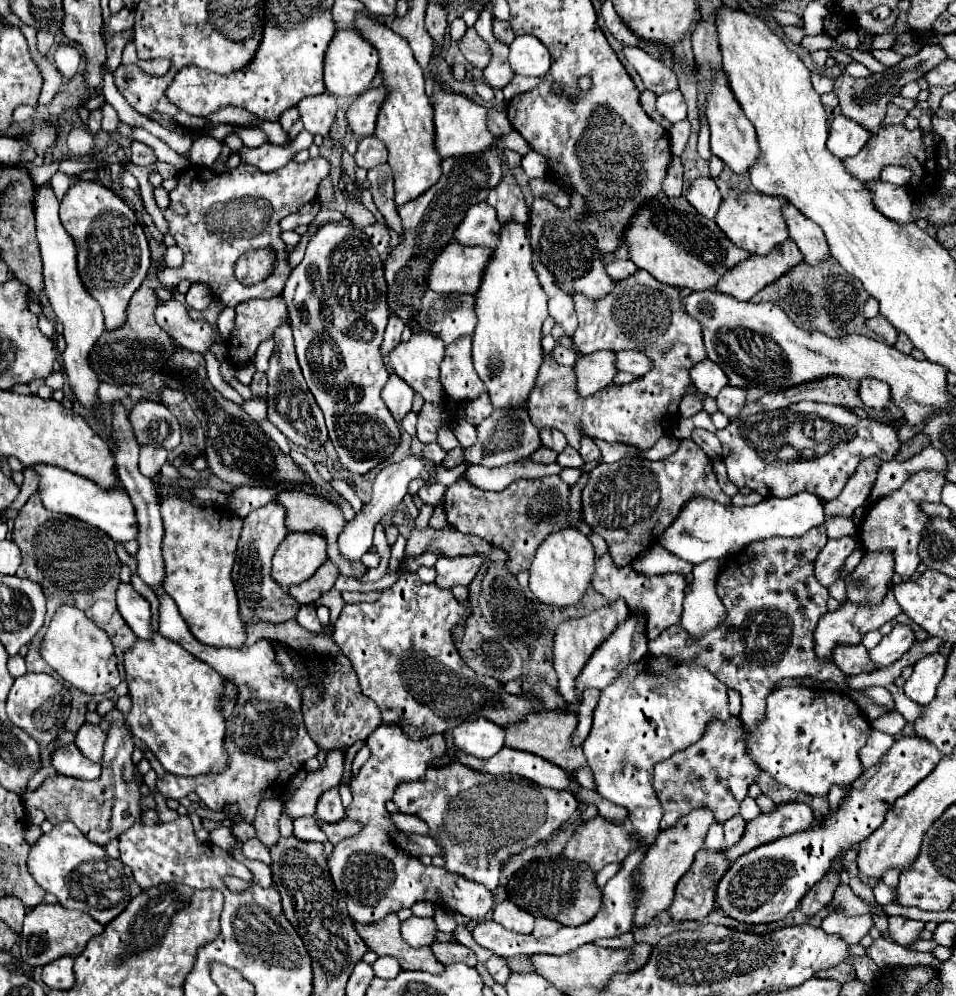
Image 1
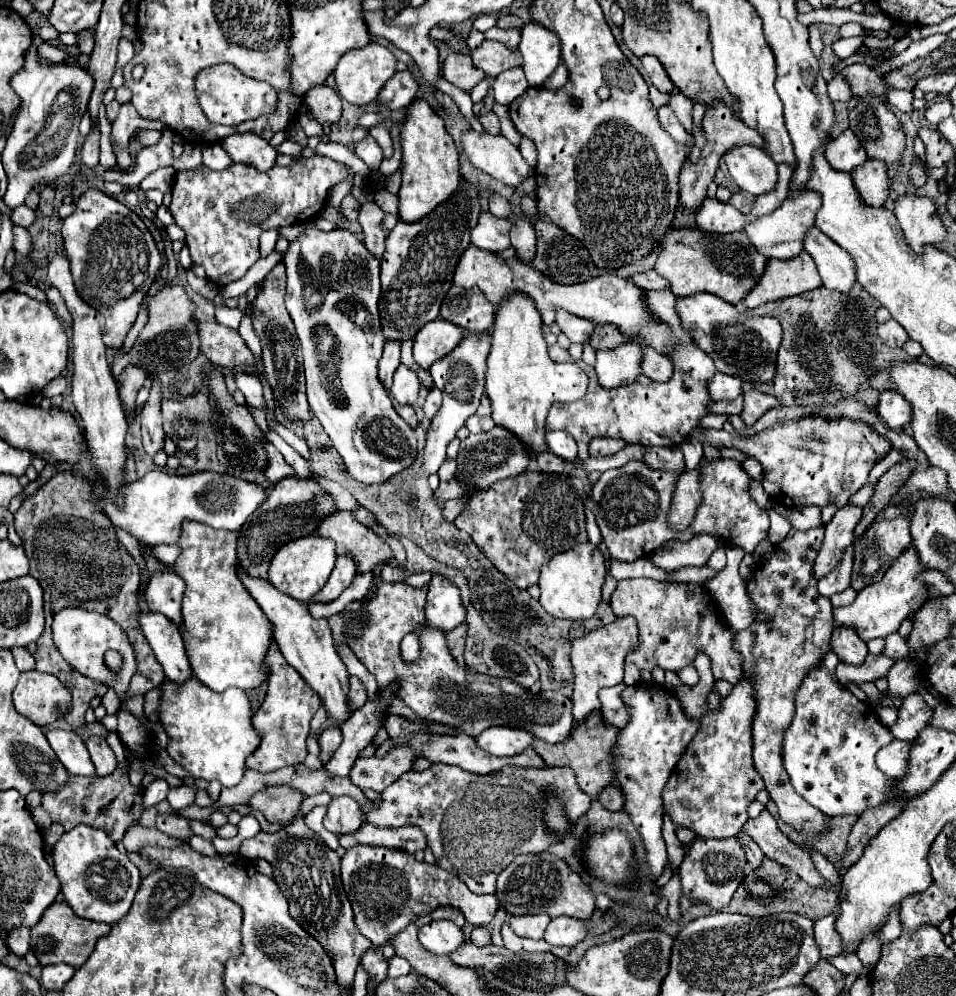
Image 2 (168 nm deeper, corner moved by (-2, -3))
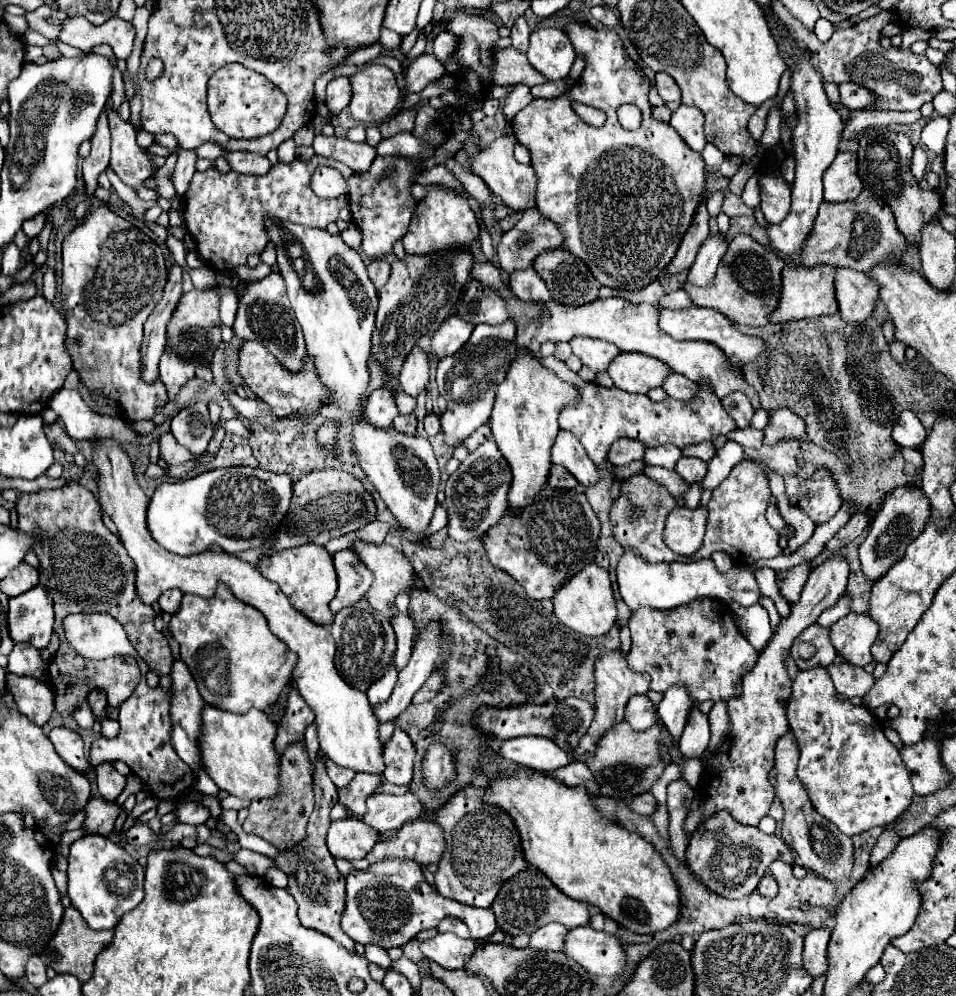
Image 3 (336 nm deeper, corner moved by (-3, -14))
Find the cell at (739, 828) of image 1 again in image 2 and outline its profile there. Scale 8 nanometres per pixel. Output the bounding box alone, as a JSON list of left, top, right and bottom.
[741,838,765,872]

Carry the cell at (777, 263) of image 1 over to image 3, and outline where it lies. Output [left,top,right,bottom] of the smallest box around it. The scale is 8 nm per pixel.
[768,265,838,323]

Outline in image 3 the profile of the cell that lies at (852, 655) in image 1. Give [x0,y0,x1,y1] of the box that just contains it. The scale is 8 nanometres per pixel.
[830,613,878,667]

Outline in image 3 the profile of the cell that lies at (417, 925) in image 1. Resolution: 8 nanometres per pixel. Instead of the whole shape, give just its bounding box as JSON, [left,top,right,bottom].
[420,933,476,969]

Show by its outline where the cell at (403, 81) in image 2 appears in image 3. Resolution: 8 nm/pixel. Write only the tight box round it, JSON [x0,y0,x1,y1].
[404,55,444,95]

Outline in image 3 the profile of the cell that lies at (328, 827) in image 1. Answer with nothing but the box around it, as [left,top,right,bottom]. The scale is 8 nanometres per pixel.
[366,819,444,865]

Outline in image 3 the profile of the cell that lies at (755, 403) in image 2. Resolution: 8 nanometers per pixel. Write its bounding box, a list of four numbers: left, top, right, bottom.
[764,407,806,445]

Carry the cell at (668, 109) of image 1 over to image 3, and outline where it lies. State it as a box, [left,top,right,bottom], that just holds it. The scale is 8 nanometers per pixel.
[670,105,706,151]

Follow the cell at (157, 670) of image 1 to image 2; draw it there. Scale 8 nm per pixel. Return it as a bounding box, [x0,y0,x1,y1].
[159,678,261,786]

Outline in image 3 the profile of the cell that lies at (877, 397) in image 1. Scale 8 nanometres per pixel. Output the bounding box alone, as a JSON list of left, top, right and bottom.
[892,411,926,449]

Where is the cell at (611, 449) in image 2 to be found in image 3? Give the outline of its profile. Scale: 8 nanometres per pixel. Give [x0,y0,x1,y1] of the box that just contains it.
[608,439,646,467]

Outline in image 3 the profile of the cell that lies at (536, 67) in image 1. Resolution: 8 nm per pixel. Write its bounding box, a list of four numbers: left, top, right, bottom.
[526,29,576,81]

